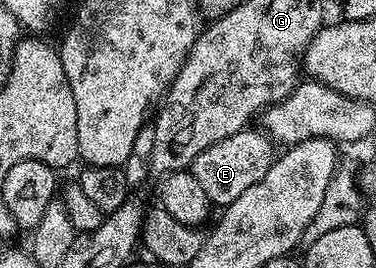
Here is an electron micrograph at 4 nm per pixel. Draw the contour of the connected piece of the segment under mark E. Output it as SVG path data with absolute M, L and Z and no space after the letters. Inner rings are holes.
M243 130L232 134L232 138L224 138L224 142L216 142L216 146L208 146L204 154L196 154L194 161L190 163L188 171L200 182L204 194L208 194L211 205L225 206L236 202L248 186L256 186L264 174L276 159L275 145L265 131L250 132ZM274 147L274 148L273 148Z

